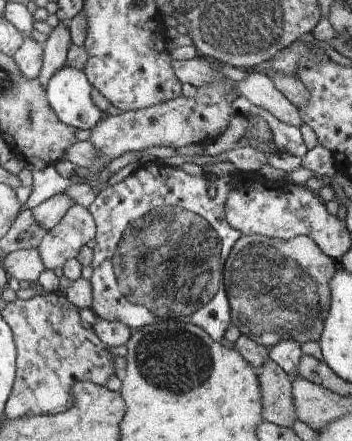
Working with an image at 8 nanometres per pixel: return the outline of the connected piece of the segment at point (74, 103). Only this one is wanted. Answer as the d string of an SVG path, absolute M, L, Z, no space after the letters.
M65 66L45 86L46 96L58 117L76 129L92 129L105 115L93 103L93 87L84 71Z

